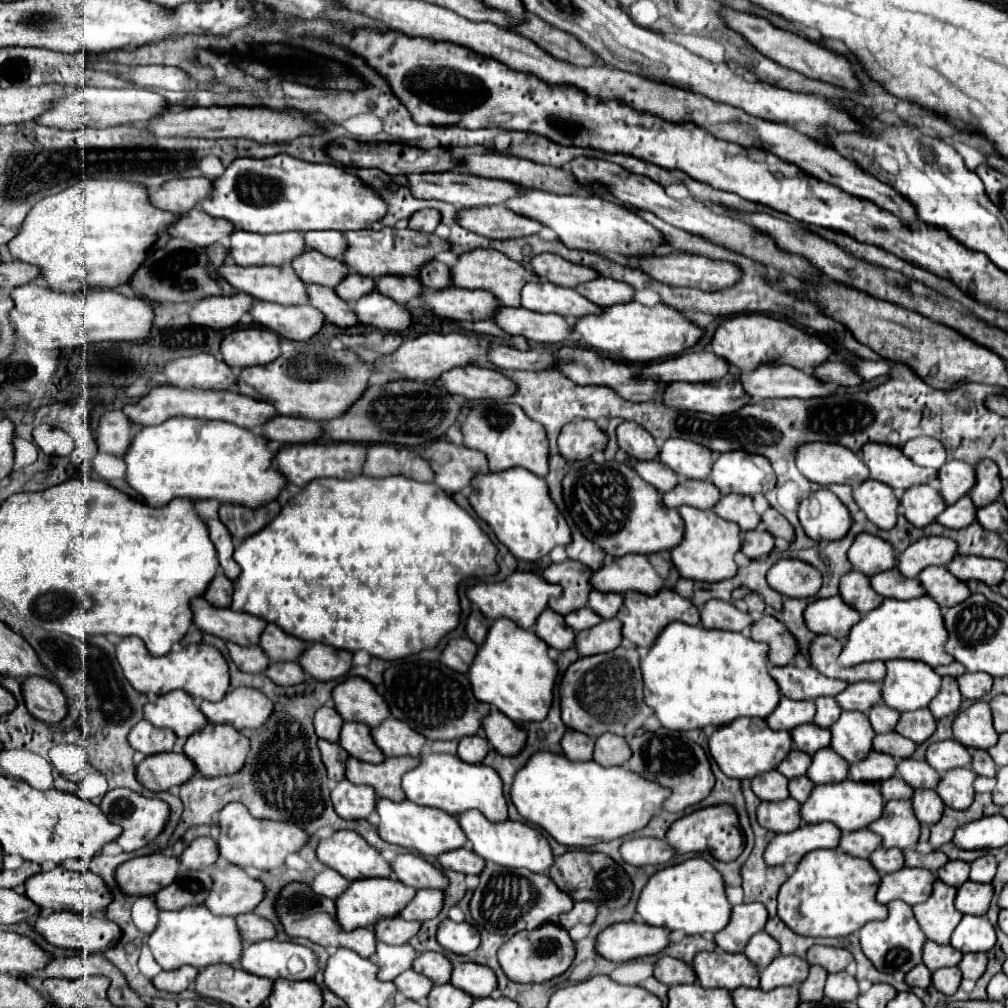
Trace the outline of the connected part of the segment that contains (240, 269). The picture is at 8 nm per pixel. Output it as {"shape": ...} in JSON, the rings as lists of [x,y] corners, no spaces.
{"shape":[[[223,264],[217,270],[237,292],[247,292],[257,300],[277,304],[307,304],[305,284],[289,264],[285,266],[235,266]]]}

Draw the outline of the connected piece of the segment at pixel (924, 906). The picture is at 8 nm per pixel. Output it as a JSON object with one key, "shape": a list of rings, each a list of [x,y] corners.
{"shape":[[[935,880],[929,900],[913,906],[913,914],[927,940],[933,940],[937,944],[949,944],[951,932],[963,916],[953,906],[955,894],[957,890],[953,886]]]}

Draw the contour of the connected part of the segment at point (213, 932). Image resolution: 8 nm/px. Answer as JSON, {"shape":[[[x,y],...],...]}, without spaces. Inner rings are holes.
{"shape":[[[203,904],[187,906],[181,910],[163,910],[159,912],[159,922],[155,930],[149,934],[147,946],[163,970],[173,970],[183,964],[205,968],[209,964],[237,964],[243,942],[239,938],[239,930],[235,920],[229,916],[215,916]]]}

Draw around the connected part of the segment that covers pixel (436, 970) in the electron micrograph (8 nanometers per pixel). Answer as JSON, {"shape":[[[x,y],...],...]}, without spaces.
{"shape":[[[423,952],[415,958],[413,970],[425,974],[435,984],[445,984],[451,978],[451,962],[437,952]]]}

